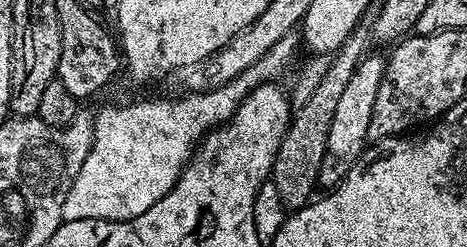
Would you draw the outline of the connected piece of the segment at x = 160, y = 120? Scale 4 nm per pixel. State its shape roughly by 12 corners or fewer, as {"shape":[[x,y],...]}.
{"shape":[[279,39],[214,89],[109,105],[62,222],[130,221],[175,187],[210,129],[277,79]]}

